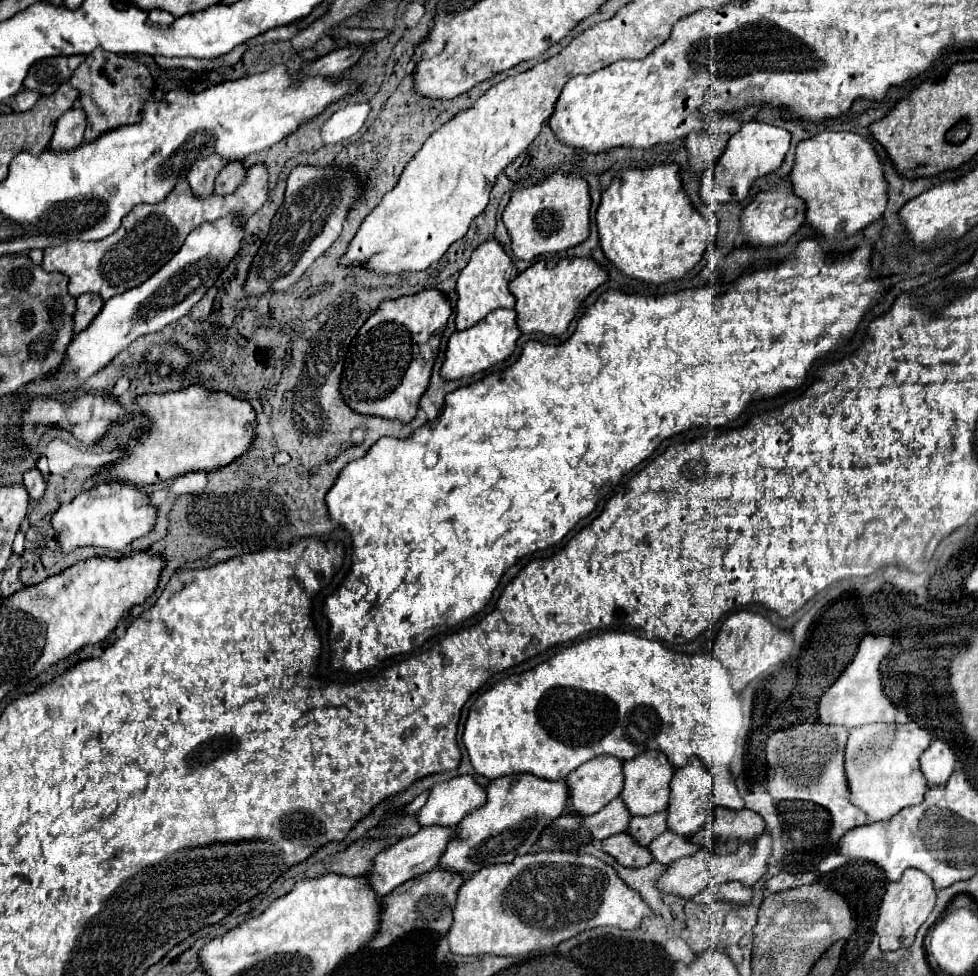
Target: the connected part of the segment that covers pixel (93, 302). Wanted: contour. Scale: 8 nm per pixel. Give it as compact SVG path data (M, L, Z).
M86 293L80 295L76 301L76 313L74 313L74 333L80 333L82 329L86 329L90 325L90 321L98 315L98 311L102 309L104 301L100 301L100 297Z

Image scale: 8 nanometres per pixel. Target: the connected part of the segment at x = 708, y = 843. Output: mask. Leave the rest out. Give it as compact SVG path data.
M708 821L706 825L704 825L704 829L700 829L696 835L692 835L690 837L696 845L700 845L700 847L706 847L706 849L712 849L712 821Z

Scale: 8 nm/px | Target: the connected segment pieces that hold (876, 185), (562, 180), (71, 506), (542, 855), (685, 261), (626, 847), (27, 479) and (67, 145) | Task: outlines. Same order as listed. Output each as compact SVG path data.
M820 133L798 143L790 173L792 191L806 205L806 223L836 245L880 219L886 209L886 181L870 143L856 133Z
M554 173L546 181L524 187L512 193L510 203L502 213L502 221L512 241L516 259L534 261L540 255L568 251L580 245L590 233L590 195L588 183L576 175Z
M110 481L100 483L90 491L80 493L68 505L62 505L52 515L52 529L54 529L54 543L66 555L78 547L100 547L100 549L114 549L126 551L126 547L146 535L154 525L156 509L148 503L148 497L140 493L136 487Z
M538 851L538 853L528 853L522 857L516 857L512 863L502 863L502 865L492 865L492 867L484 867L478 873L474 873L462 887L458 893L458 901L454 907L454 921L452 927L448 931L448 945L450 951L456 955L528 955L532 951L540 951L540 949L550 949L550 947L558 947L562 941L576 937L582 931L594 929L594 927L618 927L618 929L640 929L642 919L654 915L654 911L646 905L646 901L642 901L642 895L634 889L630 889L620 875L616 873L616 869L608 863L604 863L602 859L596 859L592 855L576 855L576 853L560 853L560 851Z
M656 165L648 169L618 171L610 187L602 193L602 201L596 211L596 225L598 225L600 247L606 259L622 275L646 283L666 283L666 281L682 279L702 259L708 243L718 232L718 221L714 213L706 206L704 213L692 209L692 203L684 193L682 181L678 177L678 165Z
M622 831L612 837L608 837L602 843L602 849L610 853L620 865L626 867L644 867L654 861L654 855L650 853L648 847L642 847L630 833Z
M34 467L34 469L28 469L28 471L24 473L24 485L28 485L32 499L40 499L40 497L44 495L46 479L44 479L44 475Z
M70 109L56 123L56 131L50 141L50 149L74 149L76 145L82 145L84 129L86 129L86 111Z

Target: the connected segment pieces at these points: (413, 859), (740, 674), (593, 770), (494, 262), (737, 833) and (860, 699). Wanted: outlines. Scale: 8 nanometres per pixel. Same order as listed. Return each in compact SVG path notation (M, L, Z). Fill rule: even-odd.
M430 825L430 827L422 827L420 833L412 835L412 837L404 837L398 843L394 843L392 847L388 847L386 851L382 851L376 859L374 859L374 867L368 873L372 887L376 889L376 893L380 895L388 895L392 889L396 889L398 885L402 885L404 881L432 871L438 863L440 857L444 855L444 849L448 847L448 843L454 839L454 829L456 827L442 827L442 825Z
M736 611L724 621L724 625L716 637L712 655L718 657L720 661L724 661L732 669L732 689L742 691L752 679L756 679L764 671L768 671L774 665L784 663L790 657L792 647L794 647L792 631L776 627L768 617L764 617L760 613Z
M610 755L594 757L580 765L580 769L572 771L566 781L572 789L572 809L584 817L594 815L622 793L622 761Z
M490 239L490 241L484 241L480 247L476 247L456 283L456 293L458 293L456 331L464 331L464 329L476 325L480 319L484 319L488 313L492 313L496 309L512 309L514 297L508 291L508 283L516 275L518 275L518 271L514 267L512 259L504 253L504 249L498 241Z
M714 809L714 851L718 855L736 851L740 841L752 841L760 837L764 831L764 819L750 809Z
M866 635L860 641L858 653L848 665L848 669L838 677L838 681L820 697L818 705L818 717L820 723L828 725L842 725L846 729L854 729L866 723L908 723L910 715L902 709L896 707L884 693L882 687L882 675L880 675L880 665L890 653L894 641L892 635Z

